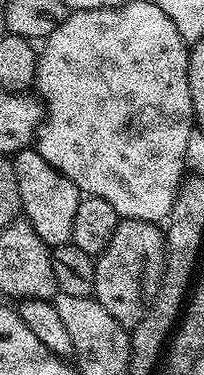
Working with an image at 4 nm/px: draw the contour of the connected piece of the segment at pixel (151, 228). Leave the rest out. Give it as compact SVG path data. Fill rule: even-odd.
M123 218L118 221L107 248L102 254L96 255L93 264L95 268L95 284L93 285L92 297L96 298L99 304L103 304L103 308L107 308L107 312L111 312L111 316L115 316L115 320L119 320L121 326L132 328L139 324L139 320L143 320L147 309L145 289L149 285L152 287L155 282L155 274L153 278L153 254L161 256L164 253L165 236L162 227L158 223L144 222L134 218Z

